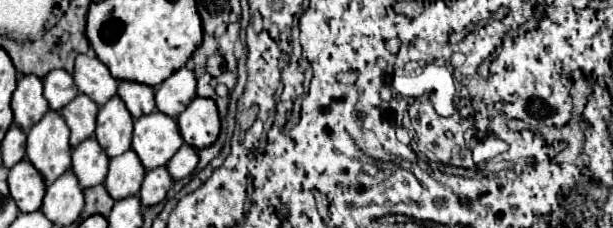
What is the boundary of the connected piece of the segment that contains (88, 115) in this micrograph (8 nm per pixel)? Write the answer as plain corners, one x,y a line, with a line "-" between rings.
77,95
69,105
65,105
59,111
71,131
71,137
69,137
71,147
77,147
85,139
93,137
97,111
99,111
99,107
87,95

